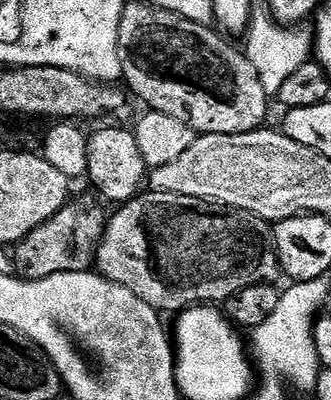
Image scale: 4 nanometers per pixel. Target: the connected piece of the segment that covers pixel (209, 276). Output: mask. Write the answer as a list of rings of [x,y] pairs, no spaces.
[[[158,190],[148,192],[149,194],[145,193],[138,193],[137,197],[131,201],[120,203],[114,209],[117,211],[114,214],[110,213],[108,215],[105,223],[105,235],[101,237],[101,243],[97,249],[95,270],[96,273],[109,282],[114,282],[131,292],[135,292],[135,296],[139,296],[139,300],[151,304],[151,308],[155,308],[159,312],[166,312],[165,310],[180,312],[182,310],[189,310],[193,306],[224,304],[229,298],[236,296],[239,292],[243,292],[245,288],[265,283],[273,284],[278,281],[276,278],[280,279],[282,277],[281,264],[277,255],[277,249],[275,248],[275,240],[273,239],[273,226],[263,221],[259,216],[255,216],[246,210],[234,210],[216,202],[204,202],[202,198],[196,198],[195,196],[179,196],[178,194],[159,192]]]

